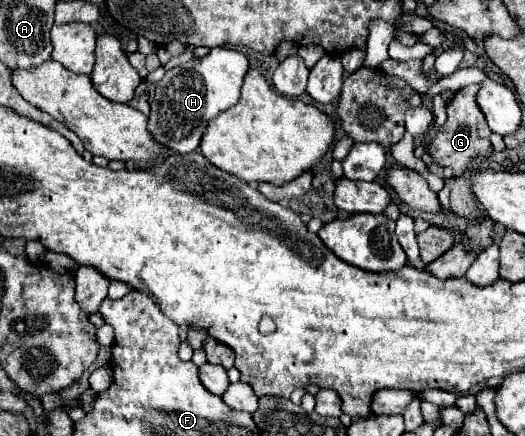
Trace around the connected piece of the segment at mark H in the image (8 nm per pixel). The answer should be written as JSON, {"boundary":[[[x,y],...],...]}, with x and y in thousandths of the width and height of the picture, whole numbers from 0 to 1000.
{"boundary":[[[406,108],[398,126],[318,163],[295,200],[295,227],[284,259],[284,300],[295,323],[333,351],[375,346],[390,287],[398,287],[413,259],[425,259],[455,232],[467,163],[474,163],[474,135],[459,117],[432,108]]]}

